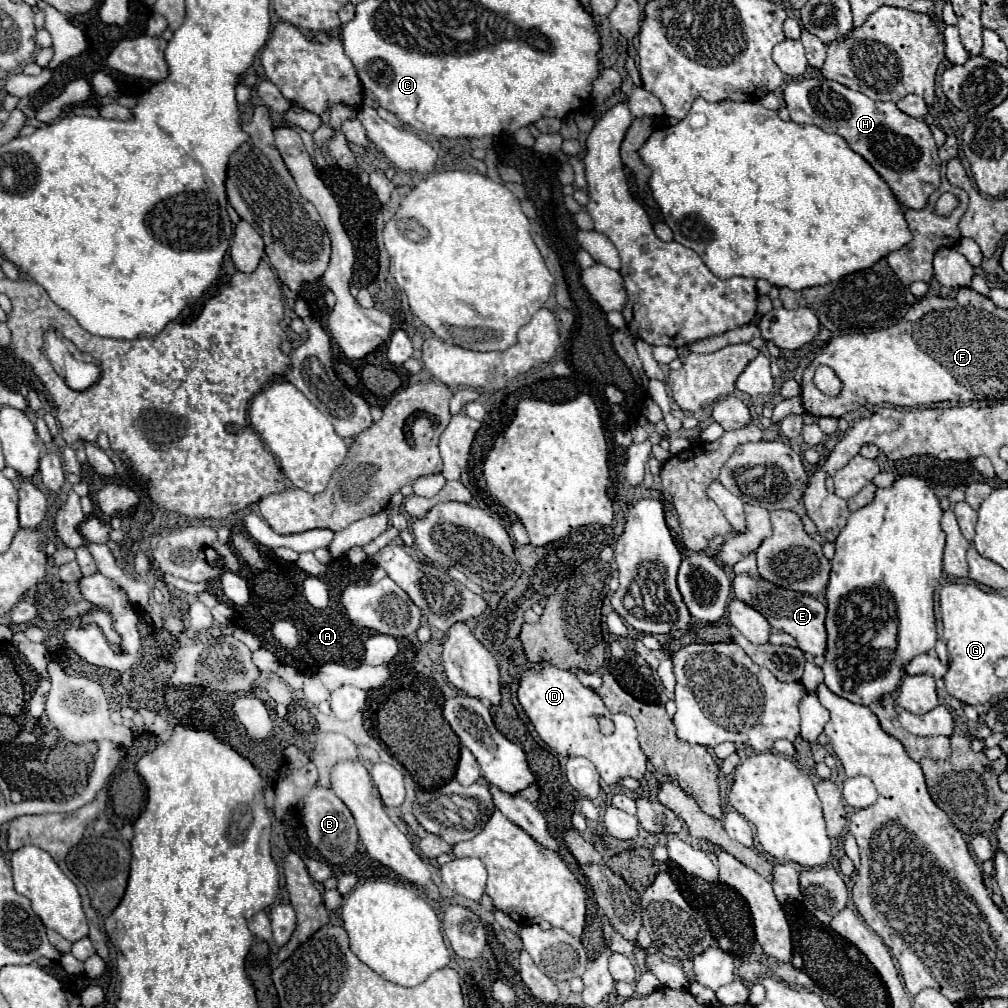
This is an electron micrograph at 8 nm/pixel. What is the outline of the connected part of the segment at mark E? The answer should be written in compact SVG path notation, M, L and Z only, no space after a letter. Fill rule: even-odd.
M746 574L734 576L732 588L734 588L736 598L746 602L748 606L756 608L770 622L772 628L776 628L780 632L788 632L798 642L800 650L808 652L810 656L824 656L824 652L826 652L826 628L824 628L826 606L824 606L824 602L820 602L808 594L778 588L772 582L762 580L762 578L754 580Z

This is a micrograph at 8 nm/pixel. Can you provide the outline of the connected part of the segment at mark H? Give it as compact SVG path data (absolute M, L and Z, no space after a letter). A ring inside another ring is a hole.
M822 76L792 80L784 88L784 102L792 122L814 124L824 132L840 134L888 182L904 208L922 210L928 196L940 186L938 146L926 122L910 118L894 102L874 102L862 92L854 92L840 82Z

